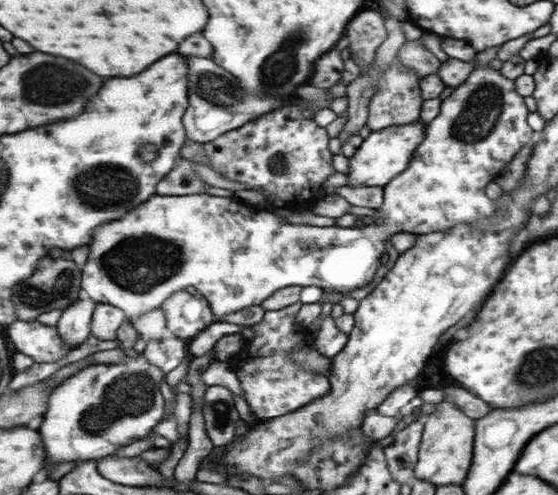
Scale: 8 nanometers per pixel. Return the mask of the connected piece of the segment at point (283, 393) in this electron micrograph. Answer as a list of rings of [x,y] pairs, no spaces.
[[[296,302],[276,311],[265,311],[258,324],[248,327],[240,352],[227,361],[240,382],[242,399],[257,421],[282,416],[302,408],[312,400],[327,395],[331,389],[328,377],[321,373],[312,373],[309,369],[296,365],[295,361],[288,357],[289,351],[298,344],[311,342],[310,339],[305,339],[308,332],[306,327],[296,324],[294,318],[301,306]]]

